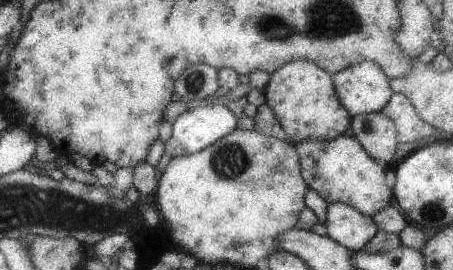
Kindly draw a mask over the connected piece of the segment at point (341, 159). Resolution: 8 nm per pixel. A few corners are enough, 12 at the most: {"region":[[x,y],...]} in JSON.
{"region":[[355,136],[294,145],[328,204],[372,217],[392,202],[382,166]]}

